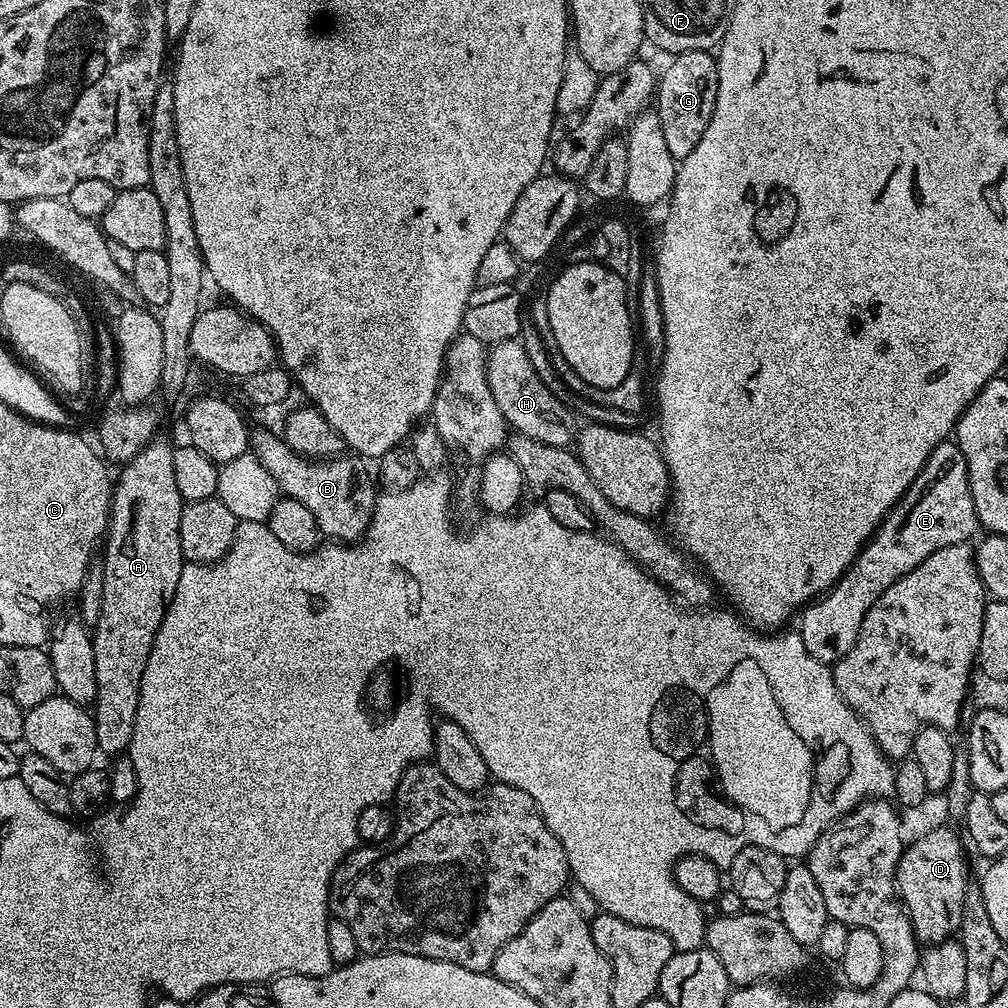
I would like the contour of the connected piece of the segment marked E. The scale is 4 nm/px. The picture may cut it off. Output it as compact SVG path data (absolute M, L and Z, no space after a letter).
M951 439L943 440L932 451L904 497L889 510L888 517L842 574L840 581L799 613L798 631L806 650L810 650L818 662L835 665L847 654L850 646L854 646L870 606L874 606L874 602L878 602L878 598L882 598L882 594L886 594L898 578L910 574L914 566L926 562L934 550L971 541L975 532L978 532L978 521L974 498L970 494L966 458Z

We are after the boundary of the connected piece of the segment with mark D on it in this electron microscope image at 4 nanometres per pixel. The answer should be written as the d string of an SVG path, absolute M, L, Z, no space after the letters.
M932 828L929 832L922 833L913 844L911 841L905 847L904 853L900 855L896 871L896 894L904 903L904 909L908 912L914 934L921 945L941 944L943 940L959 933L964 898L970 891L968 856L964 853L965 841L961 840L948 828Z

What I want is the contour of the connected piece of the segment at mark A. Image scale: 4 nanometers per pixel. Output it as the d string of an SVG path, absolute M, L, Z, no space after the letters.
M151 439L132 460L119 469L120 480L118 476L112 489L112 510L108 518L106 543L102 548L102 614L98 617L98 626L90 632L94 646L94 678L98 682L92 721L97 749L103 755L105 752L108 758L127 753L130 746L130 738L134 734L134 718L138 718L142 670L146 670L146 658L150 658L164 610L176 592L178 578L186 563L182 554L182 542L178 538L178 522L182 518L185 501L180 499L178 486L174 483L173 445L160 439Z

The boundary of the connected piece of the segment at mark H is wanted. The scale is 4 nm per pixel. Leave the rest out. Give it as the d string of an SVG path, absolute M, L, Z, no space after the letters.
M519 339L498 341L491 345L487 349L484 365L486 378L490 382L490 394L494 394L494 402L498 402L498 410L502 410L505 425L512 432L526 434L526 438L534 438L534 442L546 442L546 446L568 448L573 443L574 427L568 421L569 410L546 390Z

